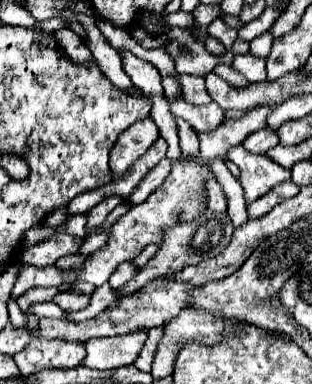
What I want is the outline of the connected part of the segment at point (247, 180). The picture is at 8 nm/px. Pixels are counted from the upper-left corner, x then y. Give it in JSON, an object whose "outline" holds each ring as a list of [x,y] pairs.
{"outline":[[[241,144],[227,152],[227,158],[233,160],[241,170],[241,186],[245,190],[245,200],[253,202],[267,194],[275,184],[287,180],[291,176],[289,170],[279,168],[273,160],[261,154],[249,154]]]}

